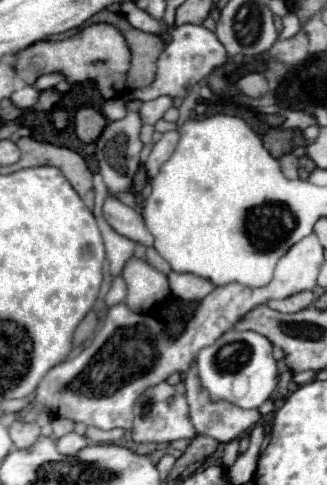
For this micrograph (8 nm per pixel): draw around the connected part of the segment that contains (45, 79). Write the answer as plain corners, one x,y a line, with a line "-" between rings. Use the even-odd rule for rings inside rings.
53,72
53,74
45,74
45,76
41,76
33,86
39,88
39,90
47,90
47,88
57,86
57,84
63,82
63,80
65,80
65,74
63,74
63,72

